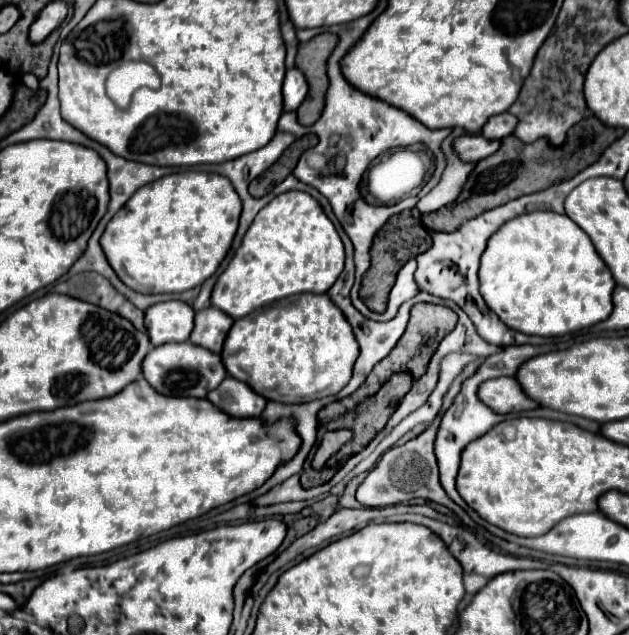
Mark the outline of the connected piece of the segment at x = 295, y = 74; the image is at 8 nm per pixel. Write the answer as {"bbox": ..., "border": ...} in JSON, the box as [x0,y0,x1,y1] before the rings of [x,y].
{"bbox":[283,68,307,110],"border":[[[299,68],[287,70],[285,82],[283,82],[283,100],[285,100],[285,110],[297,110],[303,98],[307,96],[307,80]]]}

